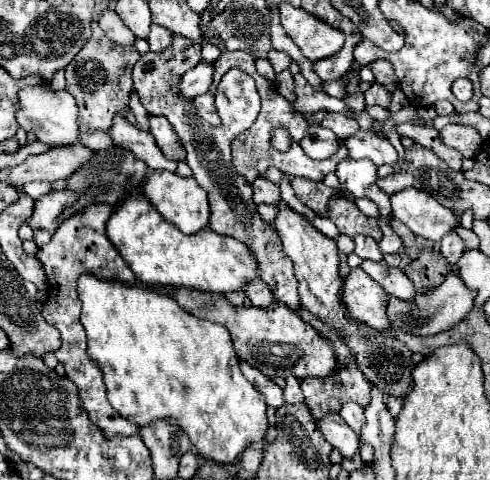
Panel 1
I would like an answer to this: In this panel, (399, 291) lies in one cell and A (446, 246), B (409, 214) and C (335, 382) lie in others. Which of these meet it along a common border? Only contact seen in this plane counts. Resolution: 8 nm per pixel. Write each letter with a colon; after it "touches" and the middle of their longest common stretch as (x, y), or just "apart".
A: apart
B: apart
C: apart

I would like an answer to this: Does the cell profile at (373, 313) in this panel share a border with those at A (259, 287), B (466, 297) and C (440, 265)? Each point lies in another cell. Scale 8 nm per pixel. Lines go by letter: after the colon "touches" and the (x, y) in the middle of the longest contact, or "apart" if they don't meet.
A: apart
B: touches (386, 314)
C: apart

